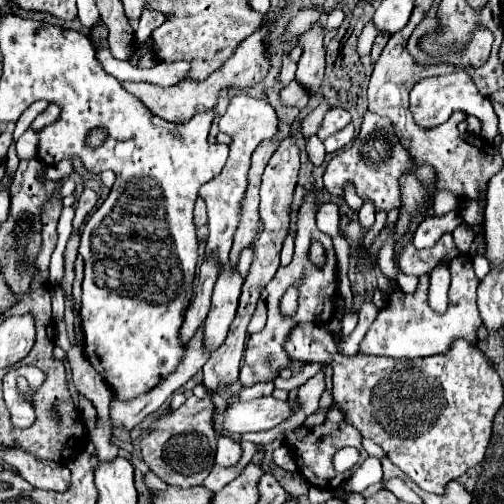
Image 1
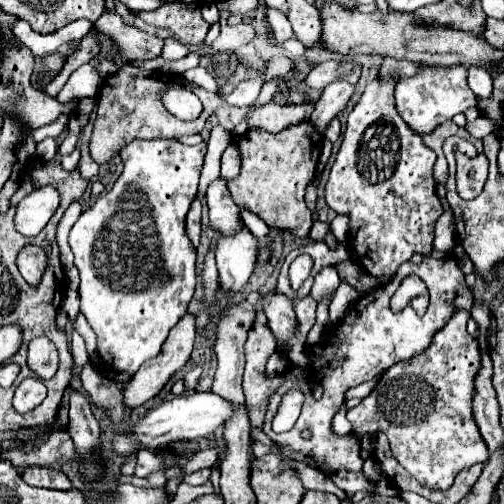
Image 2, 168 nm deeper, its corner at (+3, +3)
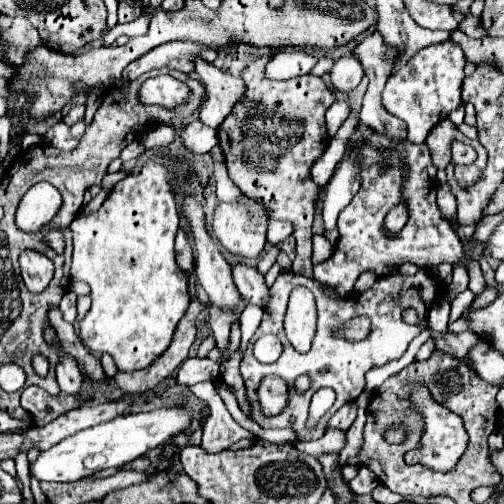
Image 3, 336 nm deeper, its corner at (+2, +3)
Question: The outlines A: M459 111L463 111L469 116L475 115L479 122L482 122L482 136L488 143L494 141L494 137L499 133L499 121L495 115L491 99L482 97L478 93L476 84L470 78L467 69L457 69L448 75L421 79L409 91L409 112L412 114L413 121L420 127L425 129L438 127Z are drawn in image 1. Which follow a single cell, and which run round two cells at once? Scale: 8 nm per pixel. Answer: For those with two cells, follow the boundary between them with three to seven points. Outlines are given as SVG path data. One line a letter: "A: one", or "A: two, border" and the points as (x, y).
A: one

